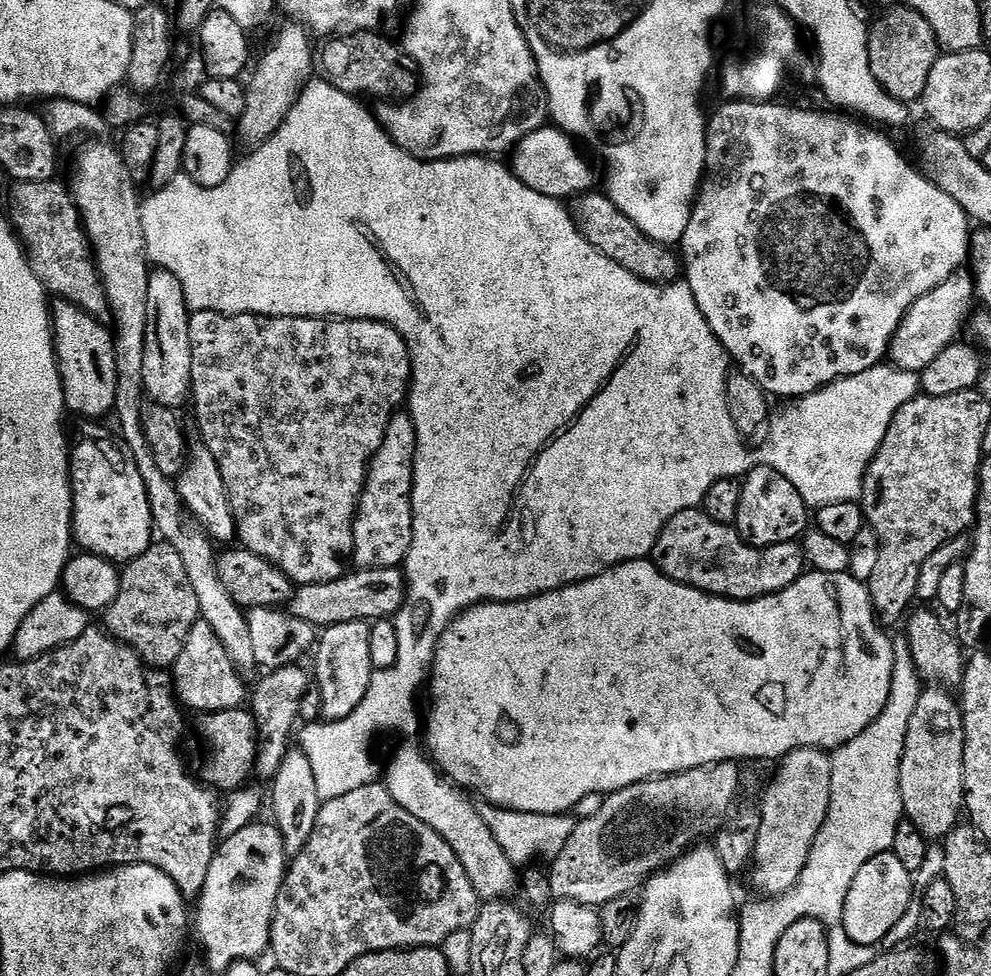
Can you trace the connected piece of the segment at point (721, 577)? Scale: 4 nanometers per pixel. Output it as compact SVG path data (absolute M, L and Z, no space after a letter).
M691 508L670 518L656 539L654 563L663 576L669 576L674 582L697 588L709 596L745 602L775 596L806 571L804 550L799 543L756 548L745 544L735 527L714 522L714 518L700 508Z

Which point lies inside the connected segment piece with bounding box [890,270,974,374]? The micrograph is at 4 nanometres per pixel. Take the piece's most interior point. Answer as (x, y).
(930, 326)

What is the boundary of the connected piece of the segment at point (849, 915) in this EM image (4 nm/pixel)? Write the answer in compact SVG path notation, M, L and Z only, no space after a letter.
M892 851L878 854L858 870L850 894L846 894L842 929L854 943L864 948L871 944L883 945L888 933L907 912L913 897L913 873L902 866Z

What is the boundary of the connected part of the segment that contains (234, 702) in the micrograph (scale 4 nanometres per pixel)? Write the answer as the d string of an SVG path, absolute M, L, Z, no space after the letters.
M197 620L174 666L177 701L185 709L193 708L196 714L234 710L249 699L250 692L244 689L244 680L242 673L230 663L230 654L226 654L226 648L219 641L218 635L214 634L214 630L204 620Z

